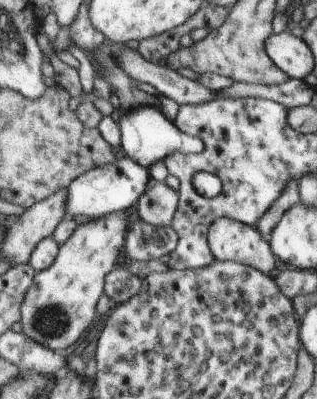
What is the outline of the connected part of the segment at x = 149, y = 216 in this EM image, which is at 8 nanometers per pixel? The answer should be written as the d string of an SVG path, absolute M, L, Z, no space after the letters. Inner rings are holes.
M165 182L148 186L135 206L138 219L156 227L170 226L180 201L178 192Z

